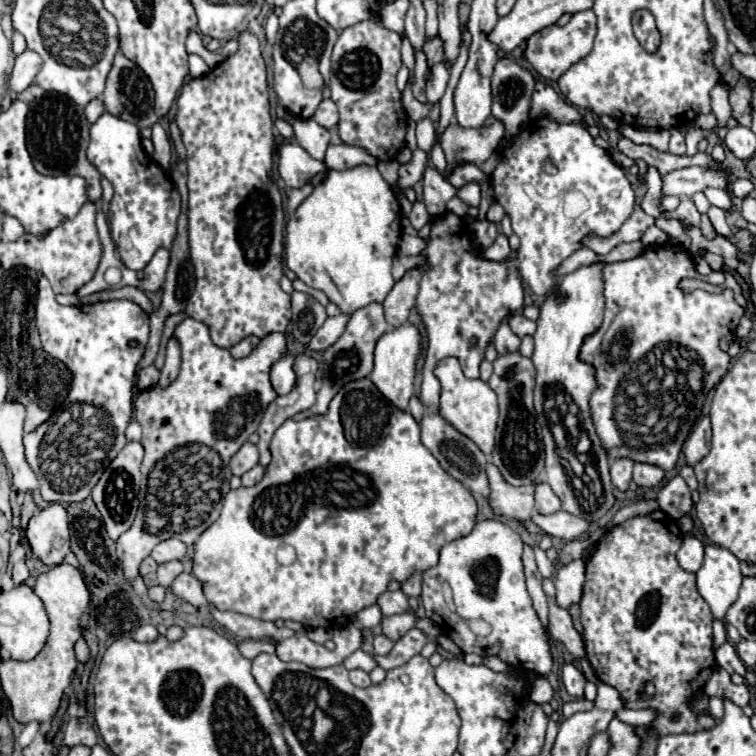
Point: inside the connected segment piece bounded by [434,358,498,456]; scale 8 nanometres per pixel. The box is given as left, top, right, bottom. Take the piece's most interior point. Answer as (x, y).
(470, 406)

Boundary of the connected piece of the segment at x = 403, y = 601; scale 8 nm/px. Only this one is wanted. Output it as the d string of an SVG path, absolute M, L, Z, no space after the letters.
M402 590L384 592L384 594L378 598L378 606L380 606L380 610L382 610L384 616L402 614L402 612L410 610L410 606L408 606L408 596L404 596Z

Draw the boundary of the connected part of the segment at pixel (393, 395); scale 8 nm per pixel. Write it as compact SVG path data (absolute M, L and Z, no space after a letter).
M410 322L400 324L380 336L374 350L374 370L370 374L372 382L378 390L400 410L408 410L408 400L414 394L414 376L416 376L416 360L422 352L422 336L418 328Z

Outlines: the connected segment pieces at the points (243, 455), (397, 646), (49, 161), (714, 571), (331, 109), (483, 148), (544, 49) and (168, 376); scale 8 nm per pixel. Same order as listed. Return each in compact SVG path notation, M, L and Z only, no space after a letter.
M246 442L232 458L230 462L230 470L234 476L242 476L244 472L248 472L250 468L254 468L258 464L258 448L252 442Z
M412 628L400 640L394 642L392 652L388 652L386 656L376 656L376 654L372 654L372 656L374 656L374 660L376 660L378 666L382 666L384 670L390 670L390 668L406 664L412 656L420 654L420 650L424 648L426 642L428 642L426 634L420 632L418 628Z
M46 92L42 98L30 104L28 120L26 120L26 144L28 144L32 162L40 174L46 174L46 176L78 174L86 178L88 182L88 198L92 202L98 202L102 196L102 186L100 186L102 176L86 158L86 148L90 142L88 128L90 124L84 116L84 108L68 100L68 96L64 94Z
M704 546L704 564L696 572L696 586L700 596L708 602L714 618L724 618L726 610L738 598L742 584L740 560L722 546Z
M322 100L316 114L314 114L314 120L324 126L324 128L332 128L338 124L338 108L332 100Z
M496 120L492 126L482 128L460 128L460 124L450 122L450 126L440 134L438 144L446 156L444 178L450 178L452 170L460 164L484 164L496 150L504 136L504 126Z
M592 10L576 12L576 14L572 14L572 18L566 26L552 24L552 26L542 28L540 32L532 34L526 40L524 56L540 76L544 76L548 80L558 80L560 74L564 74L574 62L582 60L592 50L594 36L596 36L596 14Z
M172 336L168 346L166 346L166 364L160 372L160 386L168 386L180 372L180 344L178 340Z

